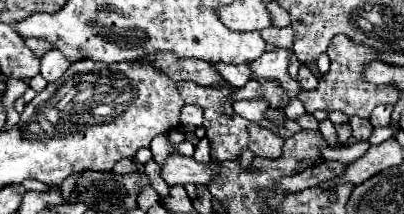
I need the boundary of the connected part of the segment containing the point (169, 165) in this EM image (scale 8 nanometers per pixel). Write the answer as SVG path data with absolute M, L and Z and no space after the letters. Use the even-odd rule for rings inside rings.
M172 153L162 165L162 179L168 185L186 185L186 183L208 183L216 173L214 163L198 163L194 157Z

